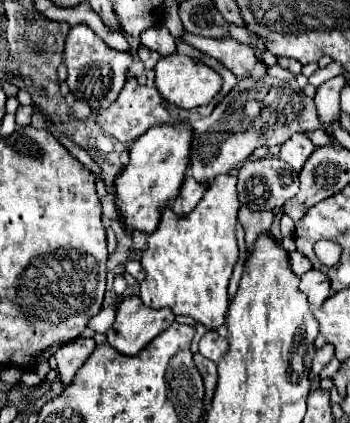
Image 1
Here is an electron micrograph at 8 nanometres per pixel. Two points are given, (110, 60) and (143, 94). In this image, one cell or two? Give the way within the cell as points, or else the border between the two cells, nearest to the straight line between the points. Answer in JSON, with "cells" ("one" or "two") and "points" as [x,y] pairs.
{"cells":"two","points":[[94,113],[98,109],[108,108],[116,101],[120,91],[126,84],[127,70],[130,68]]}

